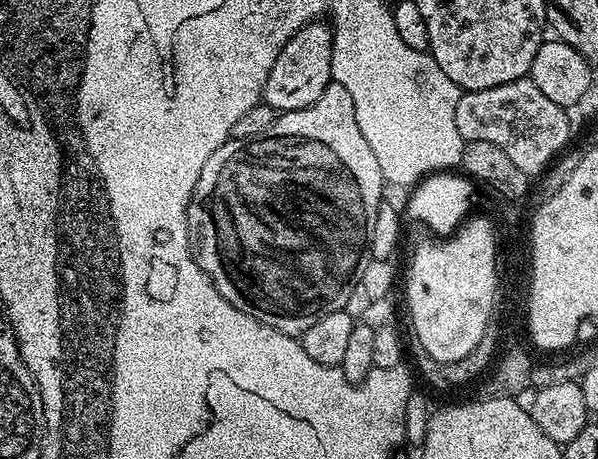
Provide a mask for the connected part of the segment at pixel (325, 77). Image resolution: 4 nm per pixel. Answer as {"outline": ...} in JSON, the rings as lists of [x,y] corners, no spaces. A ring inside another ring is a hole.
{"outline":[[[323,21],[306,23],[277,53],[277,61],[273,61],[273,69],[269,69],[269,77],[265,81],[262,102],[277,113],[296,111],[313,105],[325,93],[332,83],[333,41],[335,36],[332,28]]]}

